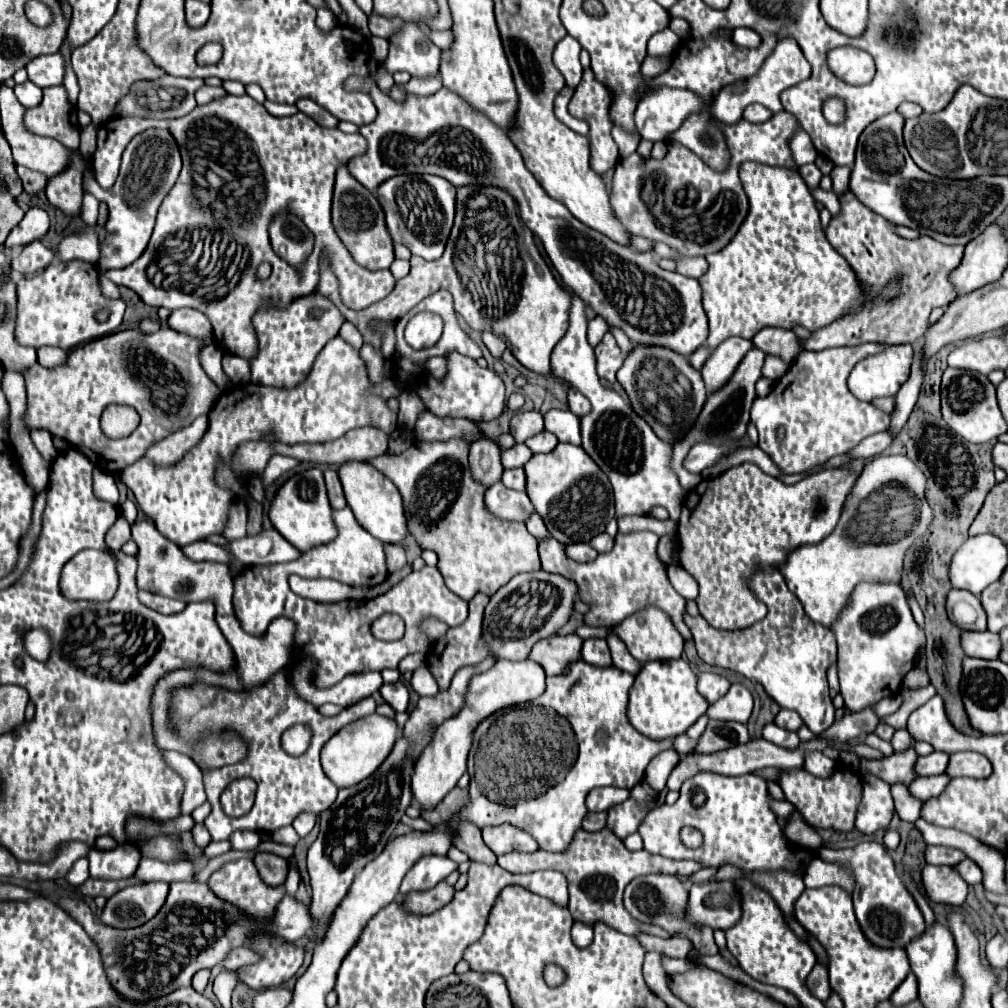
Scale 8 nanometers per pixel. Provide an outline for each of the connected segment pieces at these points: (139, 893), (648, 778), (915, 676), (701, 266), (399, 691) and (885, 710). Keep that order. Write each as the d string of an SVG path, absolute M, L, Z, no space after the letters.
M146 882L136 886L126 886L108 898L100 922L112 928L136 928L146 924L162 908L168 896L166 882Z
M674 748L660 752L660 754L648 764L644 782L652 784L652 788L660 792L660 790L666 786L666 780L668 780L668 776L670 776L670 772L676 768L676 764L680 762L680 758L682 758L682 756L680 756Z
M912 668L904 676L904 680L906 680L906 686L908 688L912 688L912 686L928 686L928 678L926 678L926 674L920 668Z
M680 256L680 260L676 260L676 272L680 272L682 276L700 278L700 276L706 274L706 270L708 270L706 258L688 258L688 256Z
M394 682L394 684L384 684L380 688L382 698L396 710L396 712L406 712L408 702L410 702L410 692L404 682Z
M898 694L898 696L892 696L892 698L884 698L884 700L880 700L876 706L874 706L874 712L878 714L878 716L888 716L888 714L894 714L900 706L902 706L902 702L904 702L904 698Z

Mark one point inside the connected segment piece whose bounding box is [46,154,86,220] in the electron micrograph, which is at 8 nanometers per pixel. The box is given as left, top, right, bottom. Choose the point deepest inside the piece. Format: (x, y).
(64, 192)

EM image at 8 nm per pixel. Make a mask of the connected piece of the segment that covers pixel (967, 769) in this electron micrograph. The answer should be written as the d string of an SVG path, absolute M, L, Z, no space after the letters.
M956 752L950 756L950 764L946 770L948 776L972 776L972 778L988 778L992 774L992 764L986 756L978 752Z

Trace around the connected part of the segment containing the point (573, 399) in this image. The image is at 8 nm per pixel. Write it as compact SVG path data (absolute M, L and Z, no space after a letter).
M570 390L568 392L568 406L570 406L570 410L576 414L576 416L586 416L588 412L590 412L590 402L588 402L588 398L586 396L582 396L578 390Z

